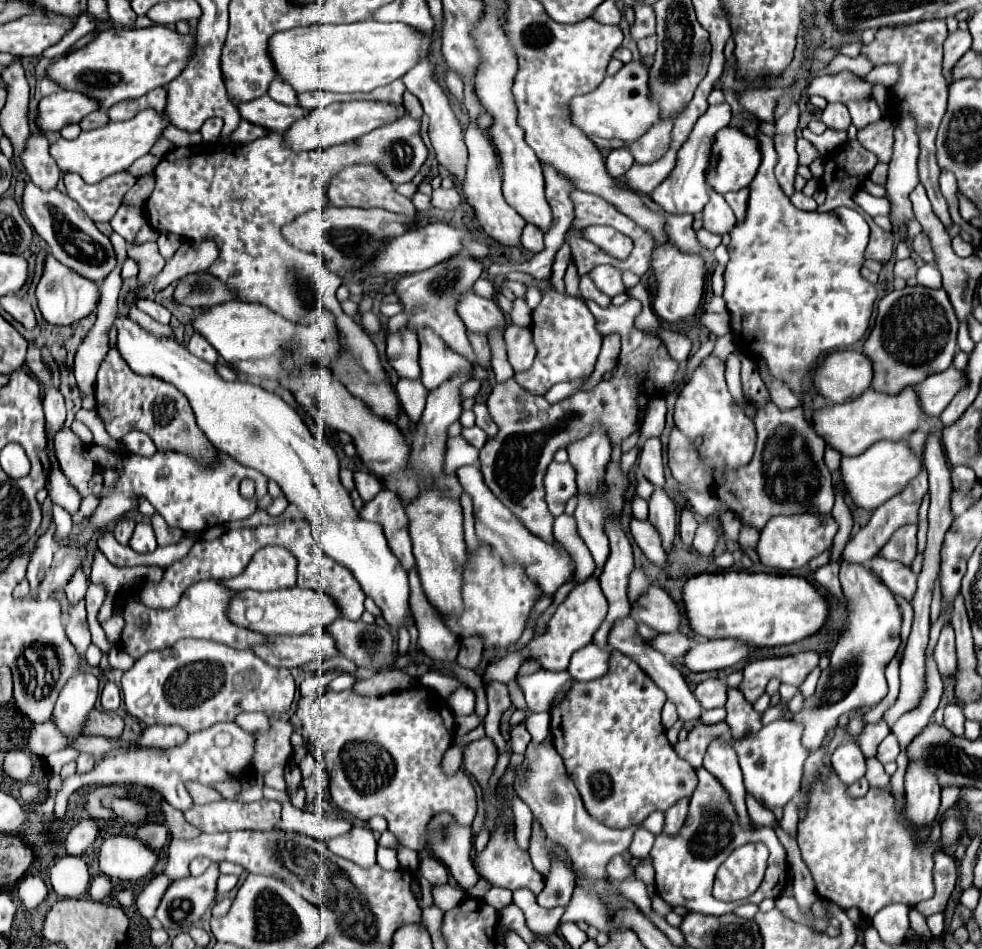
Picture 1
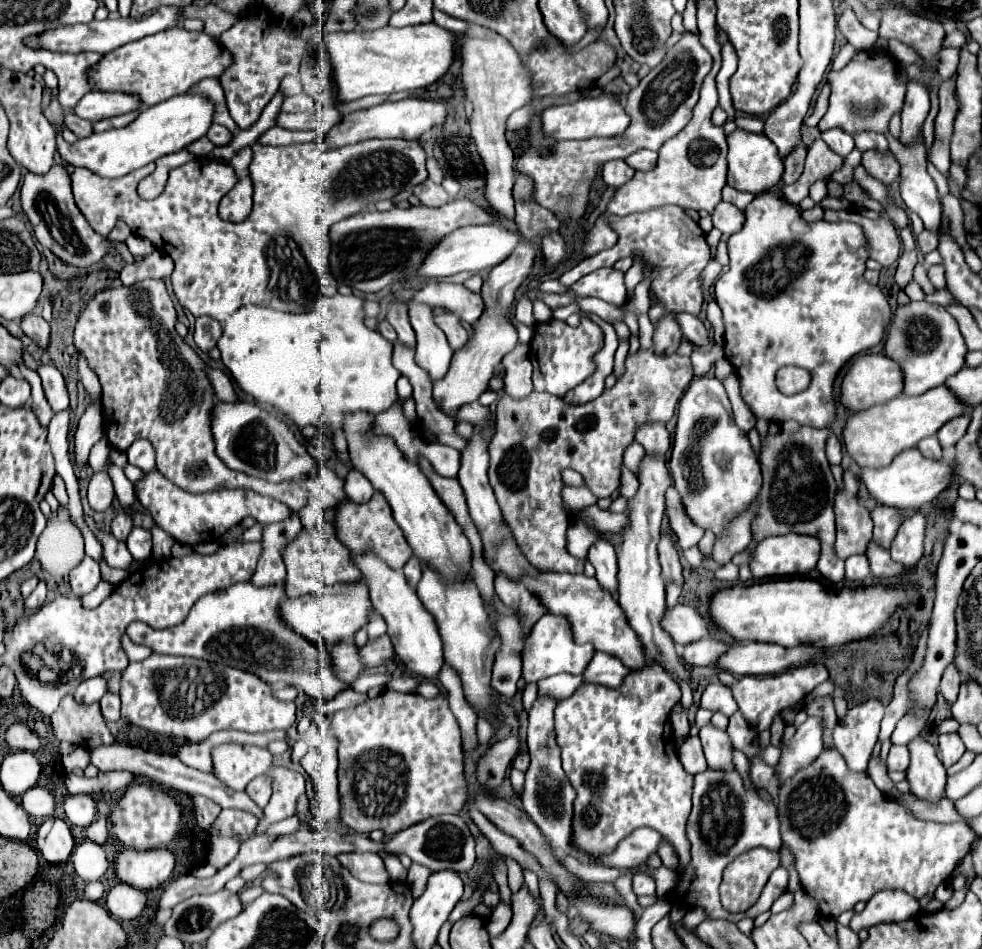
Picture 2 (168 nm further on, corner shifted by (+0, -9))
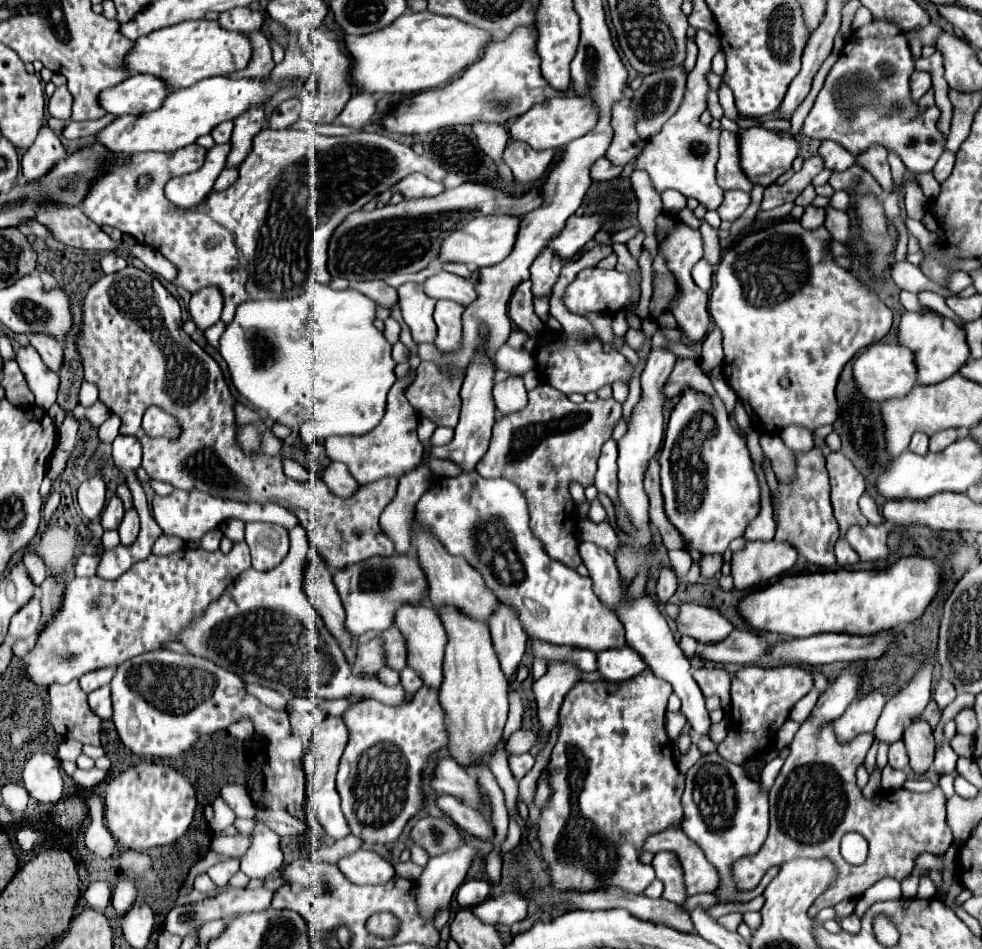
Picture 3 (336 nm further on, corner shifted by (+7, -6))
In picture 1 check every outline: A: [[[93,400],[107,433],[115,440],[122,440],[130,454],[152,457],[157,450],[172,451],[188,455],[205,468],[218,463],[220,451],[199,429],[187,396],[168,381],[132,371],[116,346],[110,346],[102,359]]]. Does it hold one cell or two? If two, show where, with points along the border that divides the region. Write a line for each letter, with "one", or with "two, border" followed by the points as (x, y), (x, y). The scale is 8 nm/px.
A: two, border (123, 439), (131, 430), (142, 430), (157, 449)

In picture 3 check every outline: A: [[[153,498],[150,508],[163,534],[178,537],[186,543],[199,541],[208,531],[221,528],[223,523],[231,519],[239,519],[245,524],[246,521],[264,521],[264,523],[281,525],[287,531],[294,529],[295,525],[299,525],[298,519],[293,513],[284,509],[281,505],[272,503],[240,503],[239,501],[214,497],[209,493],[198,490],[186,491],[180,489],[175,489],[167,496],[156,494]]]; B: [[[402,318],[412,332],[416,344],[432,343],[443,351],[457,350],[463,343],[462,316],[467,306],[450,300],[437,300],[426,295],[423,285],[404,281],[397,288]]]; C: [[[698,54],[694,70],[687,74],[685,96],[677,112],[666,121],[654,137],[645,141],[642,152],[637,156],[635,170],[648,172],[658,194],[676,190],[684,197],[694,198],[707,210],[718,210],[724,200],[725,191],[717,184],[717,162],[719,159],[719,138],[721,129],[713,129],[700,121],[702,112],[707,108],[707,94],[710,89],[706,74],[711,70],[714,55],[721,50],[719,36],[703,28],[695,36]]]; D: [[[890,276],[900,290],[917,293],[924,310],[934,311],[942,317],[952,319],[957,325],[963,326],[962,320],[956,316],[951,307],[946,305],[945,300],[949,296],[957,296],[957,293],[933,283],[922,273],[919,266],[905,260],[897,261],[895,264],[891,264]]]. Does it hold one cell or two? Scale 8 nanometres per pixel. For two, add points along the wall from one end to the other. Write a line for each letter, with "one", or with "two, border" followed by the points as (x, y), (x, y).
A: one
B: two, border (437, 300), (431, 314), (436, 325), (434, 341)
C: one
D: two, border (917, 294), (923, 289), (928, 289), (934, 290), (944, 298)

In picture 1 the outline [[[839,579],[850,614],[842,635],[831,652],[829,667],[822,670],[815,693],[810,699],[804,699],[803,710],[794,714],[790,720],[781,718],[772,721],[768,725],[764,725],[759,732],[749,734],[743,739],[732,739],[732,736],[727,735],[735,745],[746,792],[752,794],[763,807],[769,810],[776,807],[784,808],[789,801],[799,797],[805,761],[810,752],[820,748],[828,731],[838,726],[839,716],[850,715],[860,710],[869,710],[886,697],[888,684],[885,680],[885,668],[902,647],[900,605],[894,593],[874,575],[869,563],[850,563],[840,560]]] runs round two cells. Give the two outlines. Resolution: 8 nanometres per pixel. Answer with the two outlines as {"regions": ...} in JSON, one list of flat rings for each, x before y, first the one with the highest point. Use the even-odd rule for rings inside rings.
{"regions":[[[840,560,839,579,848,602,849,617,831,652,829,667,819,676,815,693,810,699,804,699,803,710,791,718,804,723,802,742,809,752,820,748,828,731,838,726,839,716,869,710,886,697,885,668,902,647,900,605,894,593,874,575,869,563]],[[786,718,772,721,768,725,764,725,759,732,749,734,743,739,732,739,732,736,727,735,735,745,746,792,752,794,763,807,769,810,776,807,784,808,789,801,799,797,803,767,810,755,808,748,805,748,802,742,802,735,804,735,804,723,795,722,792,719,786,720]]]}

